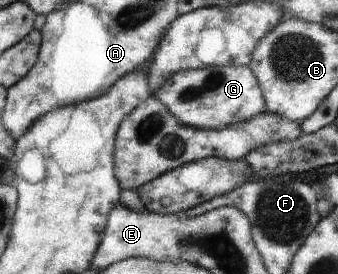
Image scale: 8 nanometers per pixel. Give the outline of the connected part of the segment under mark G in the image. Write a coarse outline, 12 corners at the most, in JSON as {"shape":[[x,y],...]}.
{"shape":[[240,65],[173,74],[153,95],[180,124],[225,129],[266,110]]}

